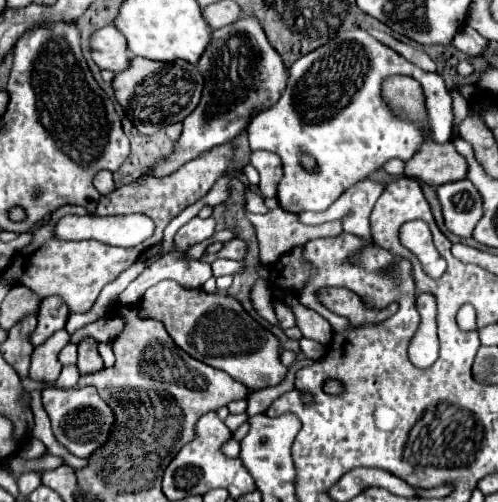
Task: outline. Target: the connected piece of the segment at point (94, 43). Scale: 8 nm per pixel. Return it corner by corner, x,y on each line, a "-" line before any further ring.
105,26
97,30
91,38
91,56
95,64
103,70
121,72
127,70
129,58
127,58
127,40
115,26

